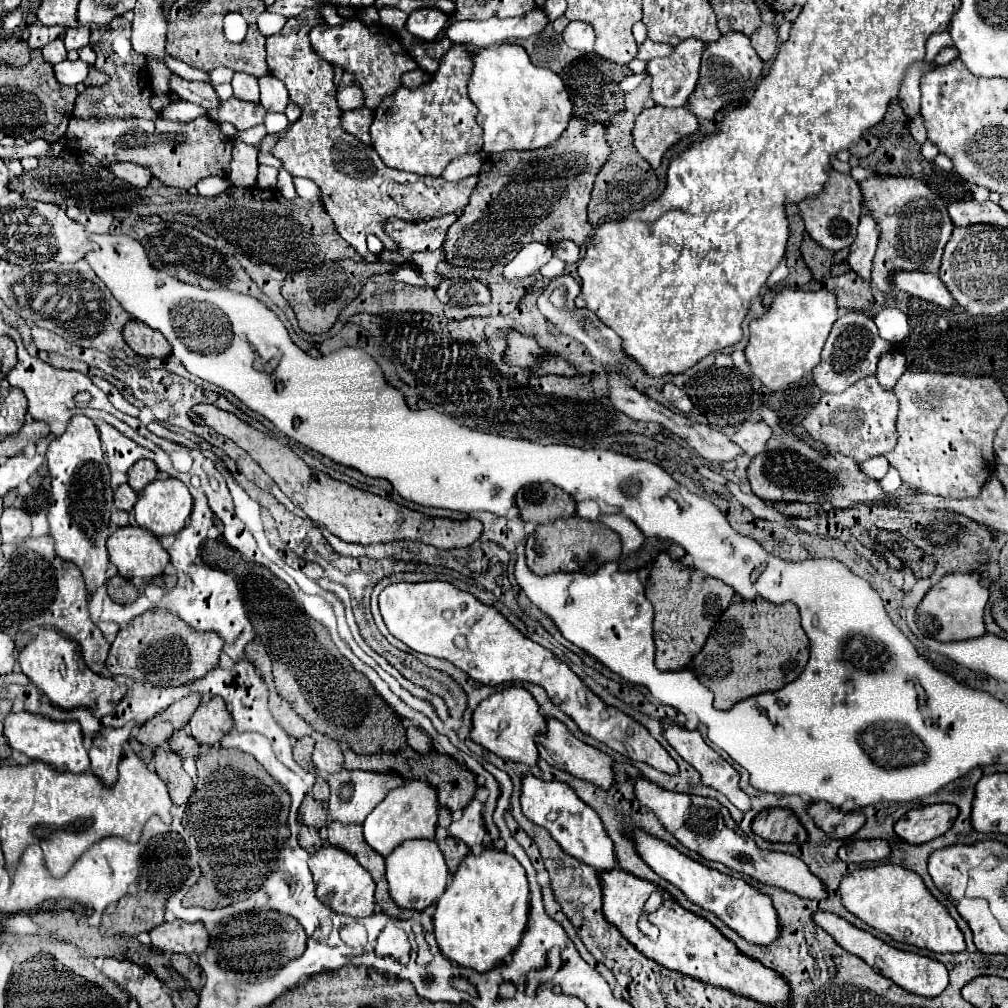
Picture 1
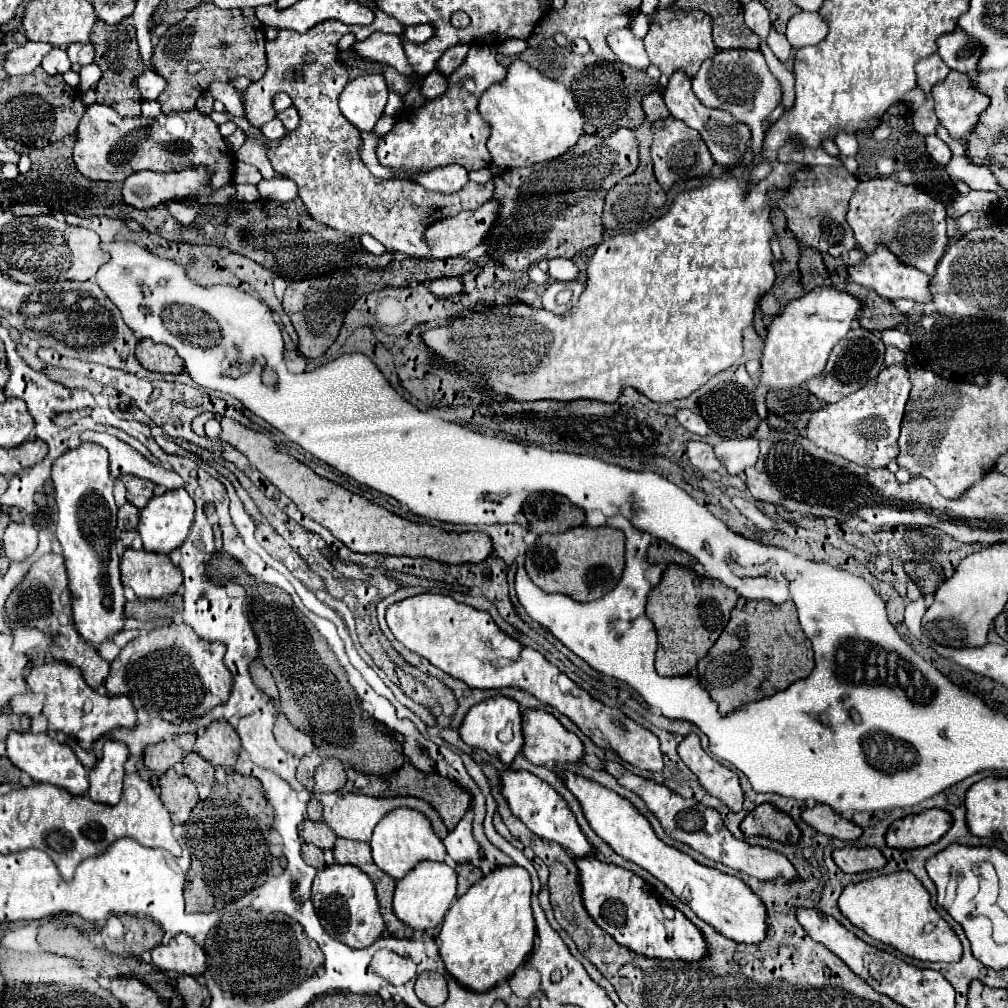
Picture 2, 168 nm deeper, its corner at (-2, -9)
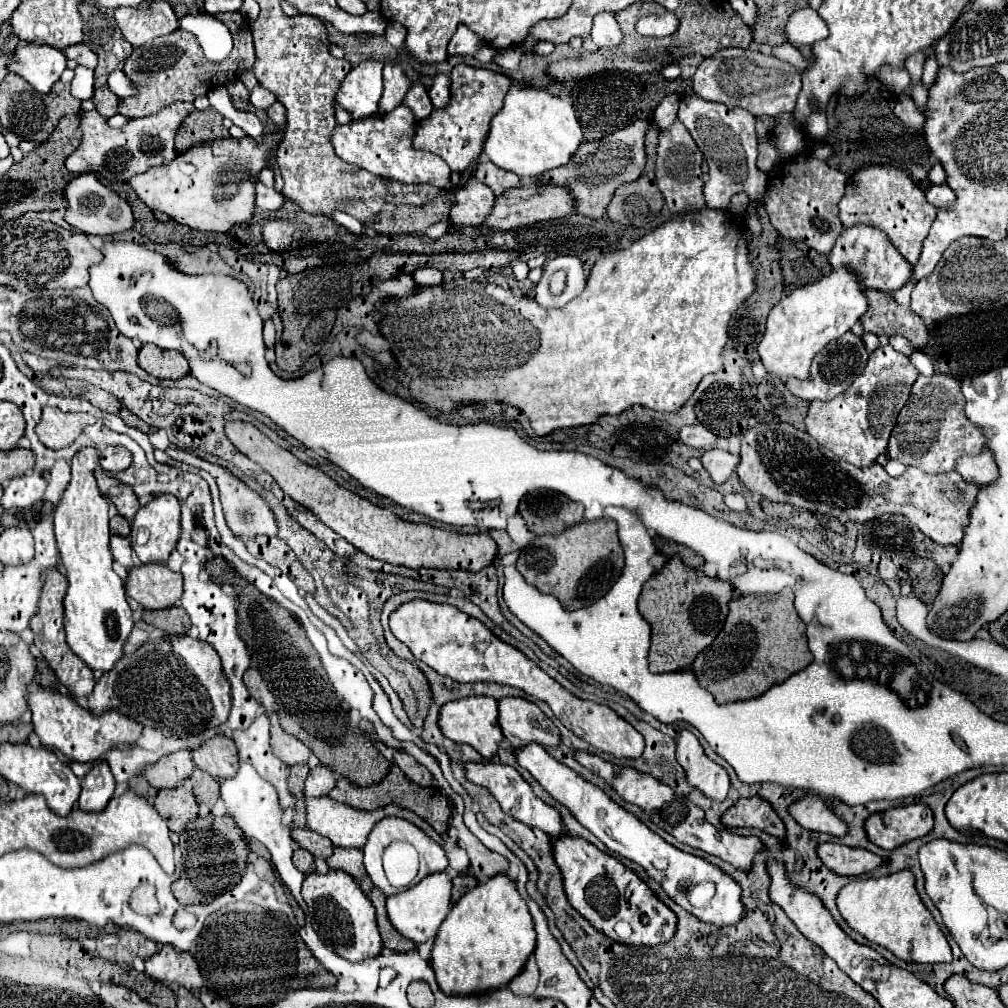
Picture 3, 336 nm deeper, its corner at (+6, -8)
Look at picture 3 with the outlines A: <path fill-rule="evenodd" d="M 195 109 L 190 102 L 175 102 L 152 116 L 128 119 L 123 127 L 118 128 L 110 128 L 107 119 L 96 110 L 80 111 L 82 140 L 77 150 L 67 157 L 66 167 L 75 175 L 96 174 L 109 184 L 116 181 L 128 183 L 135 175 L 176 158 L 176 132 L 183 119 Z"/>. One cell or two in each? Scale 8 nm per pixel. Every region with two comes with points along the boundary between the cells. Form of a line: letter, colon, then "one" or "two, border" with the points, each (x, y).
A: one

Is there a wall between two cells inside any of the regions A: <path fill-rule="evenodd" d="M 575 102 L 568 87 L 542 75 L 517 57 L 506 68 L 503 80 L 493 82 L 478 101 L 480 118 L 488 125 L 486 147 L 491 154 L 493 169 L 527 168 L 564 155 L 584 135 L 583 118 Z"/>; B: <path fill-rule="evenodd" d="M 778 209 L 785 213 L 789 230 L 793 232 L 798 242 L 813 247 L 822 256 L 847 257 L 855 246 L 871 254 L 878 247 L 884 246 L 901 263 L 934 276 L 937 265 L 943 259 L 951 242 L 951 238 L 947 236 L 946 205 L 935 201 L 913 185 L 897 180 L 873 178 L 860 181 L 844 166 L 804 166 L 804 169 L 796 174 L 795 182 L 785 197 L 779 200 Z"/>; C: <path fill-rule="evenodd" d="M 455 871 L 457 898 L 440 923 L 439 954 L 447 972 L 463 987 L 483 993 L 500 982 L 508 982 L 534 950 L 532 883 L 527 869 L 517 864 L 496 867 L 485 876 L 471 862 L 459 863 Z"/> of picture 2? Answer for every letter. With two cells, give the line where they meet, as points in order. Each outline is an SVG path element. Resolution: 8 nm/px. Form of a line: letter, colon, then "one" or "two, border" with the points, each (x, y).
A: one
B: two, border (858, 180), (848, 201), (845, 216), (846, 222), (858, 245)
C: two, border (483, 876), (478, 878), (457, 897)

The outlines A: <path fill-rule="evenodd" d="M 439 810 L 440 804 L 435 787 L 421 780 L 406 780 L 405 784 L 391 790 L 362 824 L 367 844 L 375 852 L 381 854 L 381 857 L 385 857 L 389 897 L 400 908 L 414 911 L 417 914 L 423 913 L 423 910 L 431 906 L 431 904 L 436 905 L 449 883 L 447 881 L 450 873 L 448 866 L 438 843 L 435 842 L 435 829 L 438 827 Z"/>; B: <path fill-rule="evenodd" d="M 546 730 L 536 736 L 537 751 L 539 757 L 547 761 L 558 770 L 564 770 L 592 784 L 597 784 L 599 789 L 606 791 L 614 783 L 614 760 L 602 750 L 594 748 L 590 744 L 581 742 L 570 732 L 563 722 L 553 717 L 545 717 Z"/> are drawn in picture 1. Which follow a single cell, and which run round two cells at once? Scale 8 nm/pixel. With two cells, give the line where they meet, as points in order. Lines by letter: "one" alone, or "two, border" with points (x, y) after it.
A: two, border (434, 839), (408, 839), (403, 841), (385, 857)
B: one

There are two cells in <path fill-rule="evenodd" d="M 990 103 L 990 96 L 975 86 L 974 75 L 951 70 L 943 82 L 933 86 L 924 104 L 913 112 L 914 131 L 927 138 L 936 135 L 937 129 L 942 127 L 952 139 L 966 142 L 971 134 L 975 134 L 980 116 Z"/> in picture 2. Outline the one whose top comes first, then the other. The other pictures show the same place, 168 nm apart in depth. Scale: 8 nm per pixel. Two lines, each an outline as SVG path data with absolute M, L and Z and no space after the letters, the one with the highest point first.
M954 70L949 72L943 82L933 86L930 96L934 101L934 111L939 119L940 127L944 128L952 139L961 142L966 142L971 134L975 134L981 114L991 103L990 96L982 93L975 86L974 75Z
M927 96L924 104L913 112L913 127L916 133L924 135L925 138L928 135L936 135L940 124L935 115L934 101L931 96Z

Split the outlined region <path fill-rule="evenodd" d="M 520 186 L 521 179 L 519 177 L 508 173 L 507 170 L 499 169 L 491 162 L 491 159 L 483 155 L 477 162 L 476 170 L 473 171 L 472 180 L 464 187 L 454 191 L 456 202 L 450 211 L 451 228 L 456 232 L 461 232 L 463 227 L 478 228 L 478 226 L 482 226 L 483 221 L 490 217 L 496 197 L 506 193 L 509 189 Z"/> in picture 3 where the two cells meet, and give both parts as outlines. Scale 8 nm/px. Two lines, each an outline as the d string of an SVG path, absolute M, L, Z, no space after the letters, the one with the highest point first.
M484 155L477 162L472 179L479 180L479 182L489 186L495 197L501 196L509 189L521 186L521 179L519 177L508 173L507 170L499 169L499 167L491 162L491 159Z
M472 179L454 193L456 202L450 211L451 228L461 232L463 227L482 226L483 221L490 217L496 200L491 188L479 180Z

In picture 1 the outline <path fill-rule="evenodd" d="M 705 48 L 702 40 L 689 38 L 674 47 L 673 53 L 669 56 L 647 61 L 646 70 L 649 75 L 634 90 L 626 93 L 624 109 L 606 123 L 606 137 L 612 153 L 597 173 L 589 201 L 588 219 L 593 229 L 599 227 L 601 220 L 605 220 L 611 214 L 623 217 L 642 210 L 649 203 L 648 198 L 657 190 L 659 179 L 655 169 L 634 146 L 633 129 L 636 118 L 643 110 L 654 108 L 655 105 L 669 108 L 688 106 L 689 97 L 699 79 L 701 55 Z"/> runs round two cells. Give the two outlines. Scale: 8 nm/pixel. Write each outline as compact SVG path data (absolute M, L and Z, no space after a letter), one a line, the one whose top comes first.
M697 38L685 39L674 47L673 53L665 57L657 57L647 61L647 71L652 79L650 98L662 107L686 107L689 97L699 79L701 55L706 48L705 43Z
M647 75L645 80L634 90L626 93L624 98L624 109L616 114L614 118L606 123L606 137L610 144L612 153L609 160L602 165L595 178L592 197L588 205L588 219L594 228L601 225L601 220L605 220L611 214L620 216L642 210L648 202L648 198L657 190L659 179L655 169L643 158L634 146L633 129L638 114L643 110L654 108L656 103L650 98L652 79Z

